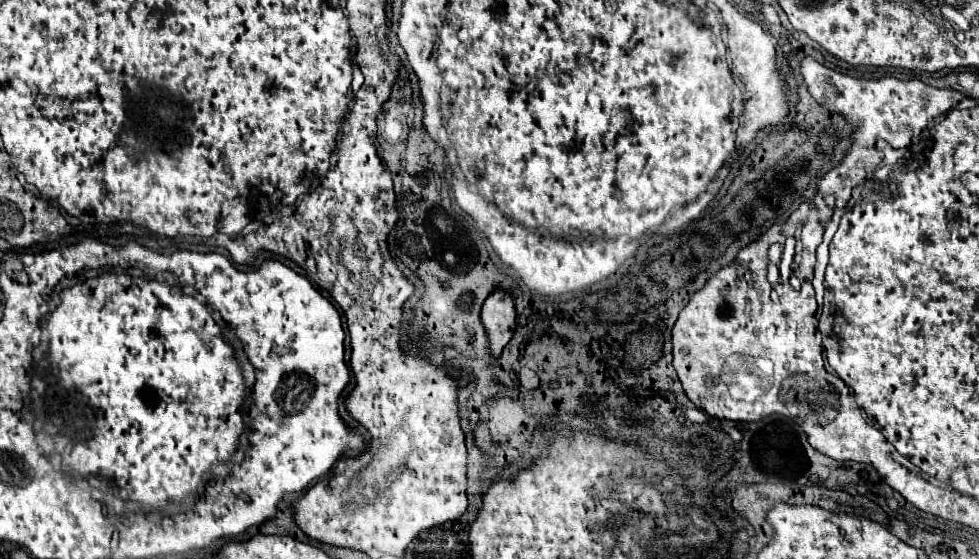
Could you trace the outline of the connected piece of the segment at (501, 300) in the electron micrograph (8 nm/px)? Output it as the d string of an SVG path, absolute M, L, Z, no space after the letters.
M493 289L483 305L481 319L489 335L489 353L497 357L515 329L515 301L511 291Z

